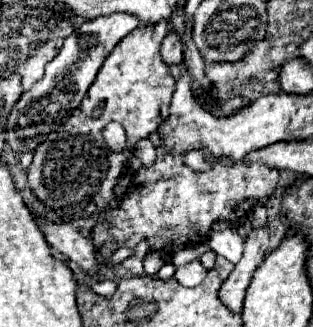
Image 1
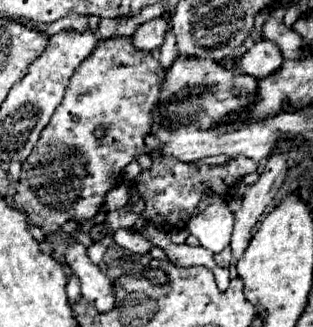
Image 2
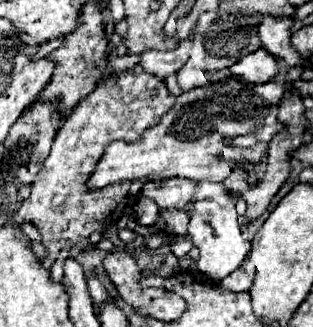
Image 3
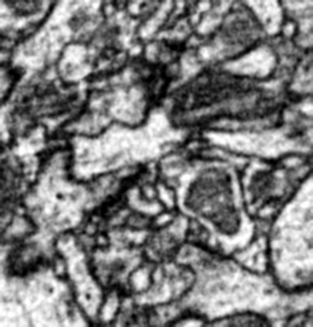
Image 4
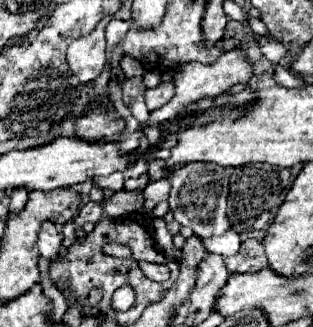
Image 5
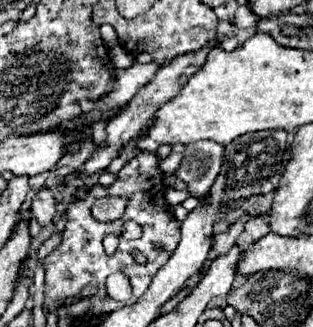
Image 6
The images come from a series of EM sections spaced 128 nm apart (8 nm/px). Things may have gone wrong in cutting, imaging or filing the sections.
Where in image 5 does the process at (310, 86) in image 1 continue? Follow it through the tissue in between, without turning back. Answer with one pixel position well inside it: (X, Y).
(193, 81)

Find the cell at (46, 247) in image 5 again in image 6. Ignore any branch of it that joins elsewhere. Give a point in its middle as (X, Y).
(44, 206)

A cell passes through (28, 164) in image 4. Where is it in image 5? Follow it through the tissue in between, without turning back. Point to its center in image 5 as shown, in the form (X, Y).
(19, 199)

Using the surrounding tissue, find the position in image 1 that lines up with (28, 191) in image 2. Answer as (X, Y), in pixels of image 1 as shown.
(37, 191)

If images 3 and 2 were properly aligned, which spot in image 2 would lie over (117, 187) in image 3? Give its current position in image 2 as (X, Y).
(105, 170)

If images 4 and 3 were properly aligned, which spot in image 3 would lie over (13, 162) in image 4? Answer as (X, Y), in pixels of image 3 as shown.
(6, 178)

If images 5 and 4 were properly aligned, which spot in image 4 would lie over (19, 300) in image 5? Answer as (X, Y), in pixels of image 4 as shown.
(28, 295)

